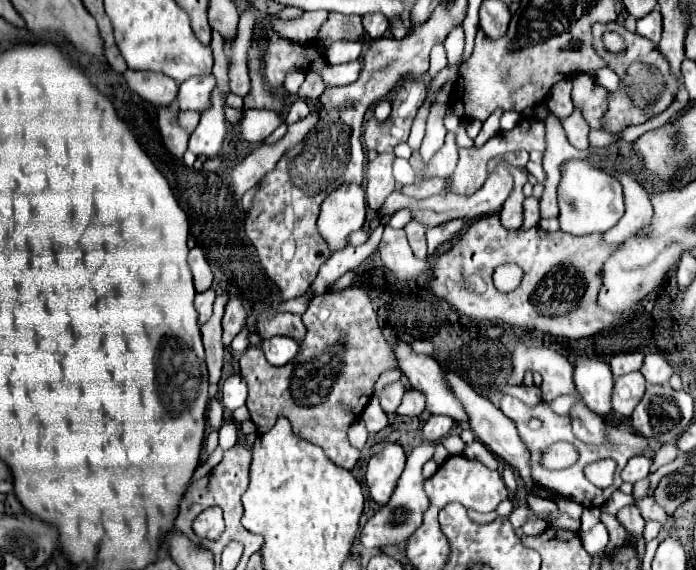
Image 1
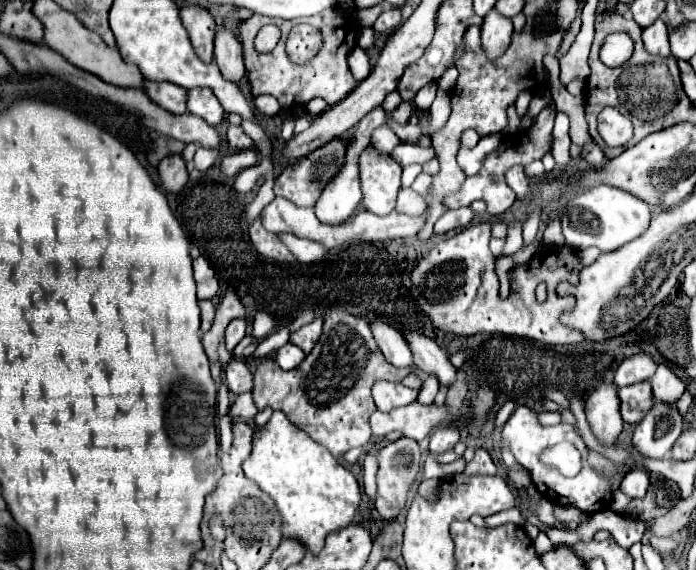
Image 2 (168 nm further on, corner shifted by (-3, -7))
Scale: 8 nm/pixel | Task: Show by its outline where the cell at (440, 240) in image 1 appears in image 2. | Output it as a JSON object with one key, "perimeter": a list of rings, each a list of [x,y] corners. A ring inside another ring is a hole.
{"perimeter":[[[449,208],[435,224],[435,234],[445,234],[451,228],[463,228],[473,220],[473,210],[467,208]]]}

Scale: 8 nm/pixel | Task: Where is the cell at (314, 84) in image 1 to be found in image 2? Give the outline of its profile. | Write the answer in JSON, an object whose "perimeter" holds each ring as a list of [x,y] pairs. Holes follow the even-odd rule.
{"perimeter":[[[257,96],[253,102],[255,102],[255,108],[265,116],[277,116],[283,110],[271,96]]]}

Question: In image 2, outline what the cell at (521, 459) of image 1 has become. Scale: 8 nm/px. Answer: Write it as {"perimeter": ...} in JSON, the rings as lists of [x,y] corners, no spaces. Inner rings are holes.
{"perimeter":[[[401,330],[403,338],[407,340],[411,354],[413,354],[413,364],[425,372],[433,374],[439,378],[441,384],[453,384],[455,382],[455,368],[447,358],[447,352],[429,336],[413,332],[413,330]]]}

